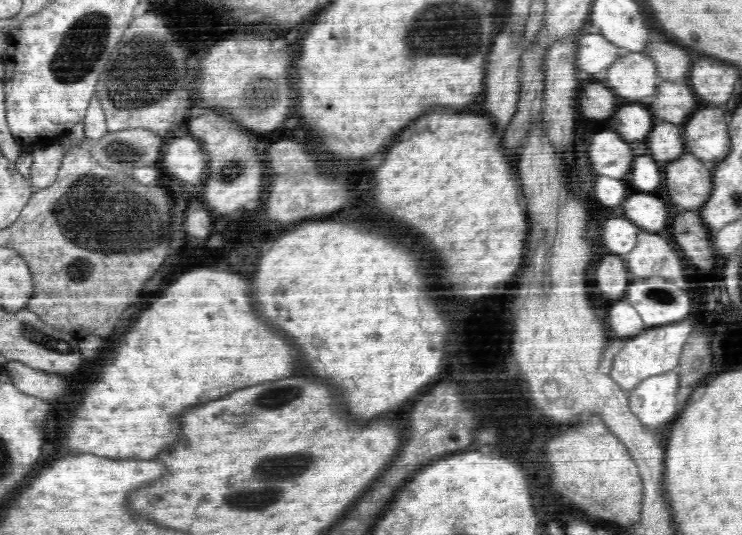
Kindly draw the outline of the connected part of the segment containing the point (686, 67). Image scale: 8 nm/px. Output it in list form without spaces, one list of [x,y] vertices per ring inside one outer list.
[[[656,42],[652,46],[648,44],[648,47],[644,49],[648,50],[645,54],[656,63],[658,76],[664,80],[670,80],[670,82],[678,82],[684,76],[688,76],[690,68],[694,64],[694,58],[690,56],[690,52],[680,46]]]

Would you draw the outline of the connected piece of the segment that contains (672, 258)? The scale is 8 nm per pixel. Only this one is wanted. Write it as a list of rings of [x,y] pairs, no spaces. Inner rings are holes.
[[[641,230],[634,250],[627,252],[624,257],[626,267],[630,272],[634,272],[636,278],[678,278],[684,272],[680,252],[662,236],[652,232]]]

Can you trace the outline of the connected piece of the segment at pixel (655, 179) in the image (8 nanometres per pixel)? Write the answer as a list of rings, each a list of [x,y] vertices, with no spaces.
[[[640,154],[640,158],[634,159],[634,165],[630,172],[630,180],[626,180],[631,188],[640,192],[654,192],[663,186],[663,165],[654,160],[650,154]]]

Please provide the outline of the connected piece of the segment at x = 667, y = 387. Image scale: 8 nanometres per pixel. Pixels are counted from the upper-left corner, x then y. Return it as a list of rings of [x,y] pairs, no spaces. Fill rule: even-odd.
[[[672,370],[658,376],[642,380],[636,388],[630,390],[628,407],[642,421],[642,424],[656,428],[666,422],[674,422],[682,410],[678,405],[678,370]]]

